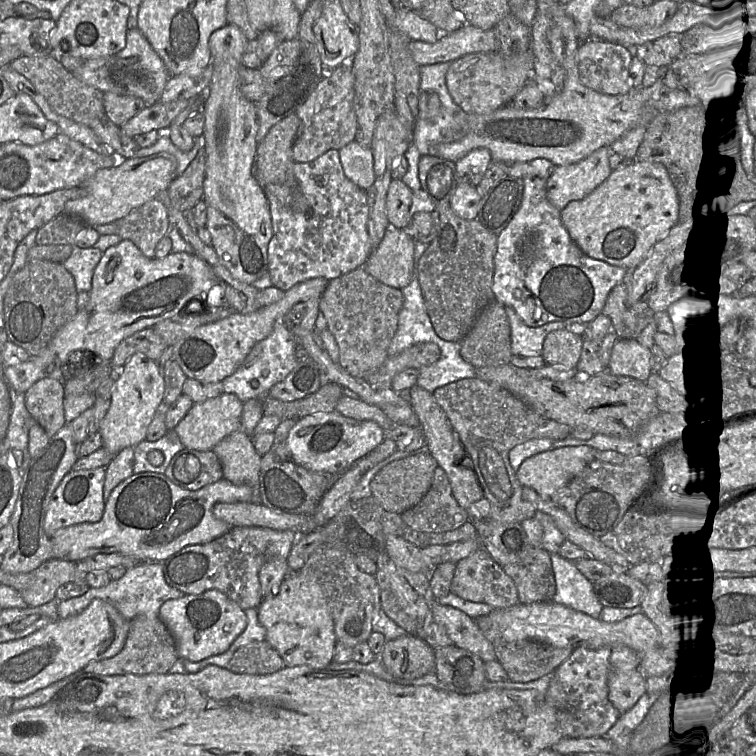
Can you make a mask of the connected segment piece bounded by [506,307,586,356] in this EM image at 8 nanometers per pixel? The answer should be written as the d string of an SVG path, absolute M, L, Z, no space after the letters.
M506 308L511 328L511 353L512 355L542 355L543 342L548 333L566 328L581 336L586 324L566 325L564 322L549 322L541 326L531 327L526 325L516 311Z

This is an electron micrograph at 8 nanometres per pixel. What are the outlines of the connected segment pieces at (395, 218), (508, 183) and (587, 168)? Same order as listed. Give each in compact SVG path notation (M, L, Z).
M393 179L386 196L386 213L389 225L404 229L409 223L413 190L403 181Z
M504 176L499 179L480 199L475 219L488 231L500 234L518 210L523 190L523 178Z
M603 146L577 163L556 166L546 182L548 201L558 210L562 210L571 201L585 198L611 174L612 169L609 164L609 156L612 153L611 146Z

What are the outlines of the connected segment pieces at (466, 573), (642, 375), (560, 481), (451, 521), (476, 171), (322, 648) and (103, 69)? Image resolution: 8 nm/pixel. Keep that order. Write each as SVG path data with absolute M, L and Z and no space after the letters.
M479 549L456 563L450 593L464 600L488 604L494 609L508 608L519 601L514 581L484 549Z
M618 338L613 345L607 371L643 382L651 373L651 351L637 339Z
M588 445L550 449L524 460L515 471L516 477L522 487L532 488L542 499L549 500L595 460L595 451L596 449Z
M440 466L427 494L401 517L413 530L433 533L455 530L469 520L468 512L453 496L449 477Z
M477 148L455 162L457 183L466 183L477 187L492 163L488 149Z
M290 572L281 583L278 593L262 599L257 611L259 622L266 629L265 640L279 653L285 667L307 665L314 669L326 669L333 661L336 645L334 621L321 586L312 578L300 572Z
M137 27L127 31L126 45L123 50L112 56L83 61L80 68L73 74L80 81L103 93L113 92L138 97L143 100L145 107L159 101L171 78L163 60Z

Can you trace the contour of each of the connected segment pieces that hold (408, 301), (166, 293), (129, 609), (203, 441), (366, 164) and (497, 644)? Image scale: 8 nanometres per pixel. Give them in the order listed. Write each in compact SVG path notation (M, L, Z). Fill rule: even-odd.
M415 241L413 275L410 283L402 289L404 303L399 314L397 331L392 338L387 350L389 356L399 354L405 349L418 343L435 343L440 346L441 340L443 341L443 339L437 335L432 325L431 319L427 313L424 296L418 281L418 262L428 246L428 244Z
M123 239L103 252L94 270L87 305L79 309L76 315L55 333L47 347L40 353L31 355L27 361L5 365L4 377L8 387L25 394L42 378L53 376L60 379L58 369L67 363L71 354L76 352L86 353L95 362L110 362L118 345L128 336L185 312L186 307L191 308L193 302L201 296L206 298L207 304L204 306L208 309L209 305L214 306L214 296L218 294L221 293L209 267L197 255L178 252L170 253L162 259L151 259L145 257L132 241Z
M142 562L127 569L125 575L111 580L101 588L89 588L85 594L59 602L59 618L68 618L81 613L93 600L103 600L113 605L129 621L138 615L147 617L159 616L159 610L168 600L182 598L185 594L171 587L164 578L163 566L160 562Z
M223 393L194 403L174 431L185 448L198 451L212 450L225 437L241 429L243 405L244 403L232 393Z
M354 140L338 151L345 176L362 190L371 187L375 181L371 148Z
M490 614L474 620L481 632L492 643L496 653L496 661L503 666L508 675L508 680L512 682L530 682L553 672L575 650L573 647L556 648L534 640L508 642L494 627Z

